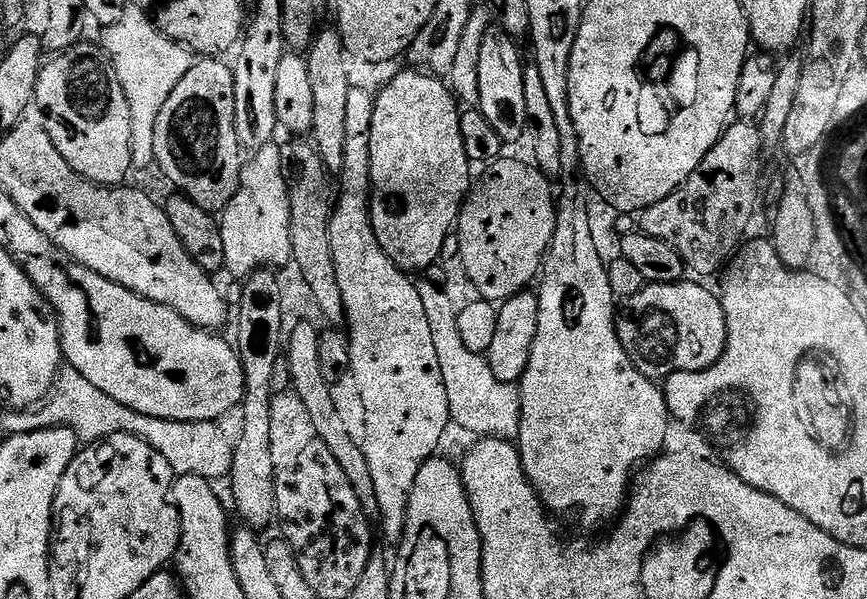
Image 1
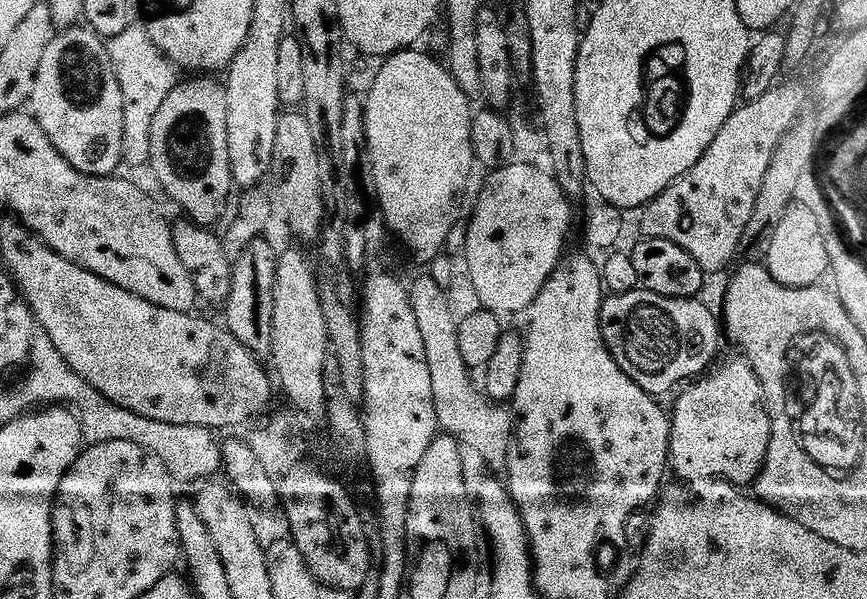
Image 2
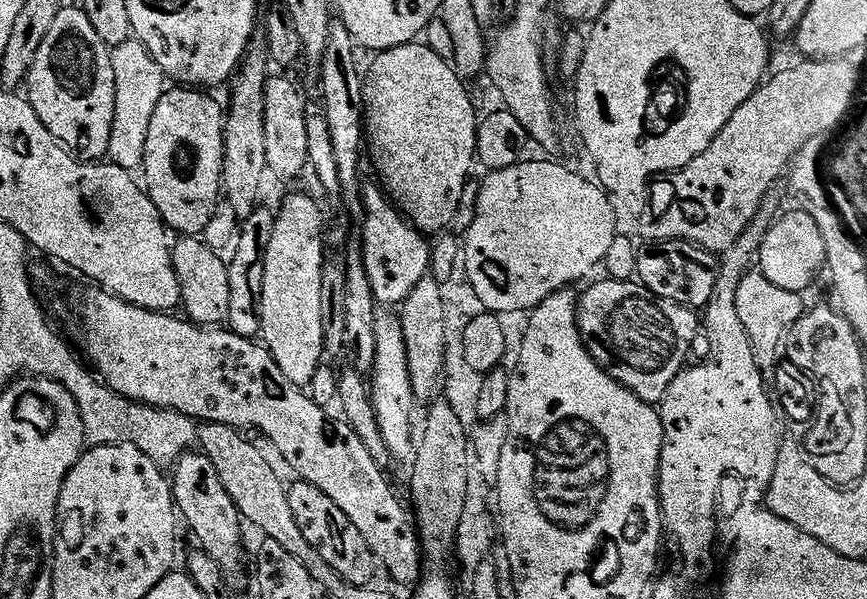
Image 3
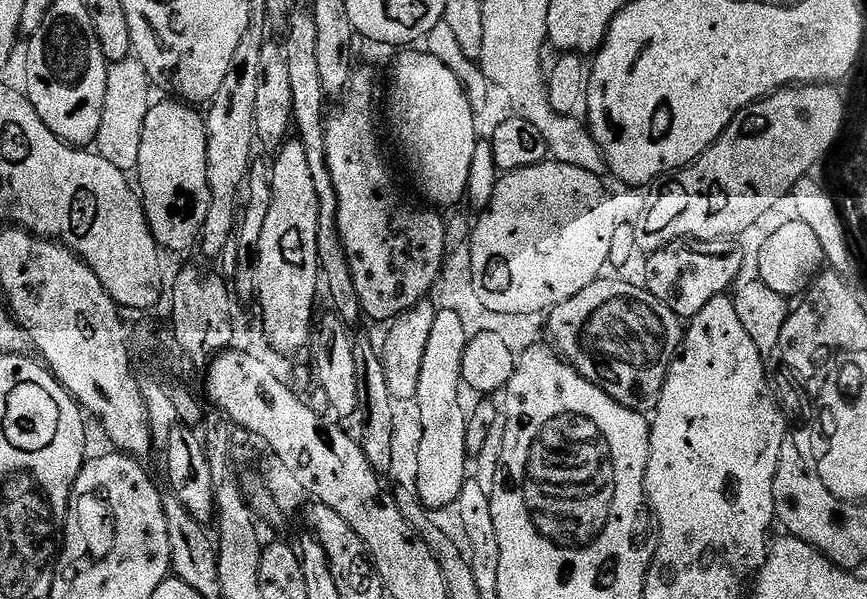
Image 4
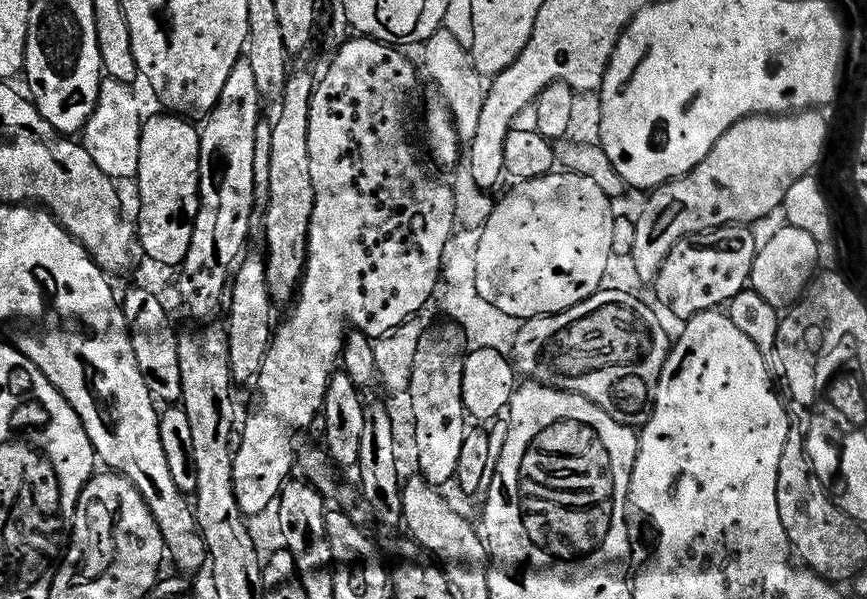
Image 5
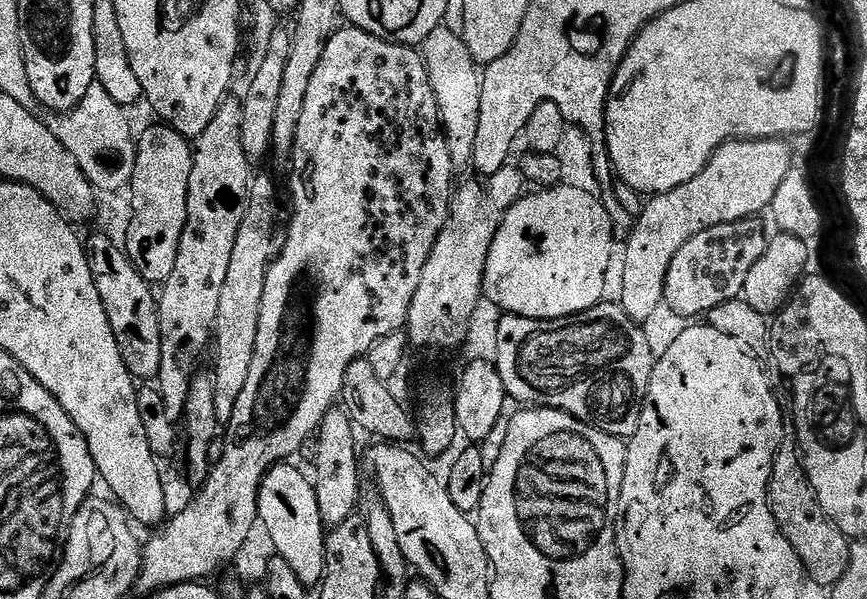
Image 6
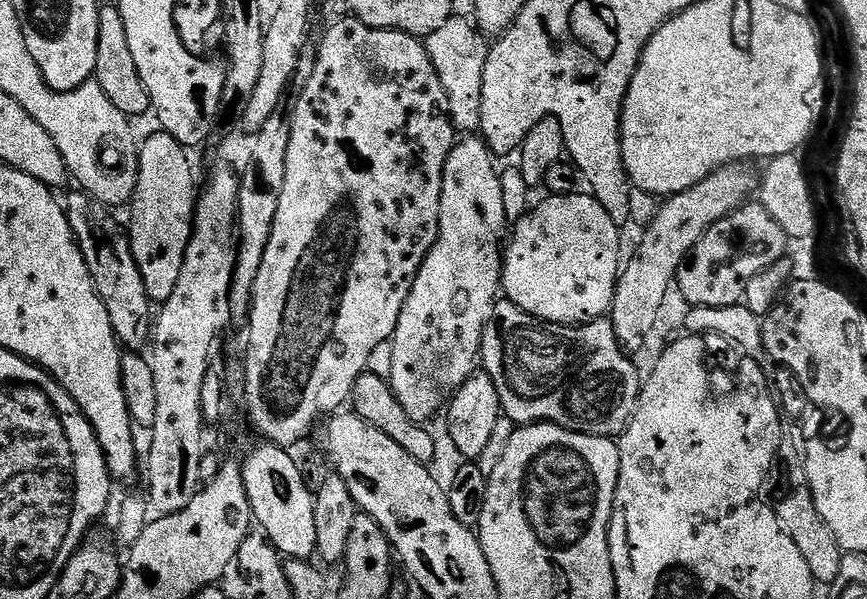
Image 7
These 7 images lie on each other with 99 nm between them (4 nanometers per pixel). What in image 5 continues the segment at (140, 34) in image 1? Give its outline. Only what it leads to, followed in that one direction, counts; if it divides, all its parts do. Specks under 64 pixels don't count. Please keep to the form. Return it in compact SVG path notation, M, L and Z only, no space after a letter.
M105 79L100 86L100 100L82 133L84 149L90 154L90 158L94 158L102 174L109 176L113 182L135 181L140 174L142 115L140 116L140 104L132 91L129 85L118 80Z

